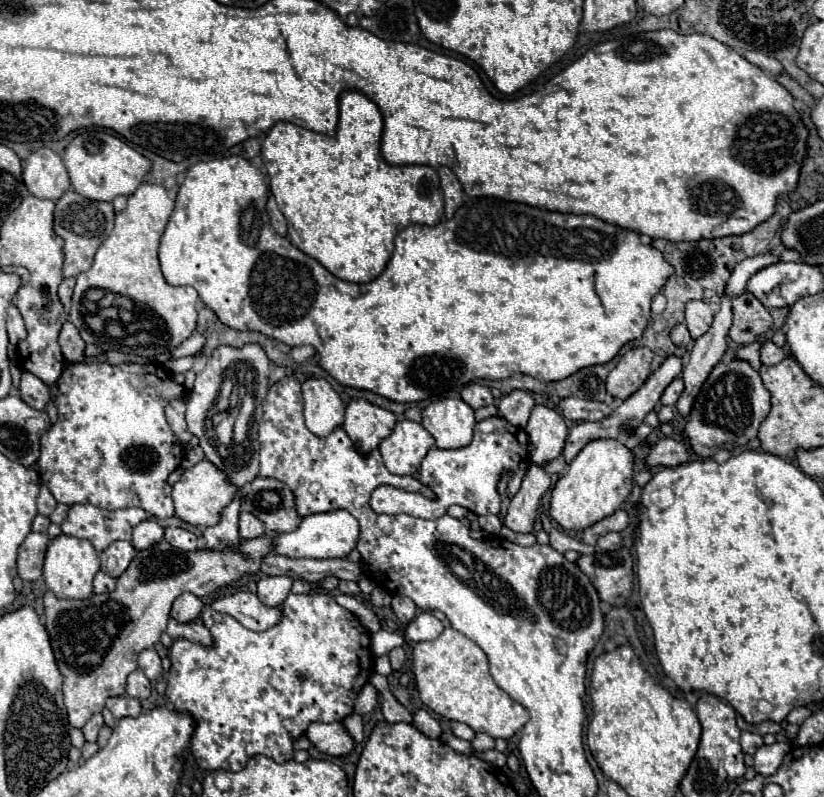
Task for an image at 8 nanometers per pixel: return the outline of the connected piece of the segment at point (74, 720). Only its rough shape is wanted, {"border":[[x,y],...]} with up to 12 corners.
{"border":[[139,551],[109,595],[43,597],[73,727],[125,693],[171,603],[255,575],[241,553]]}

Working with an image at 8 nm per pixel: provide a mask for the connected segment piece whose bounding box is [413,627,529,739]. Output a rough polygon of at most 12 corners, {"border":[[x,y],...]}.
{"border":[[451,627],[415,645],[429,709],[511,739],[529,711],[495,685],[483,649]]}

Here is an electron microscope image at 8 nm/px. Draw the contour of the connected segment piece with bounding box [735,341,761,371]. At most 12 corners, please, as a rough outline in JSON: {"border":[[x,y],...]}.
{"border":[[761,343],[739,347],[735,359],[747,361],[759,371],[759,347]]}

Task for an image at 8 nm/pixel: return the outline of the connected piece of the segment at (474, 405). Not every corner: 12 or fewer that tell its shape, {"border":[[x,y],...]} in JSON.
{"border":[[470,382],[461,399],[471,409],[493,405],[489,387]]}

